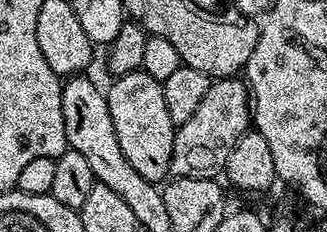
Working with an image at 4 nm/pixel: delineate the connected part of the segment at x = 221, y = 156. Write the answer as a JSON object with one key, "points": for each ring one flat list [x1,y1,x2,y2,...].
{"points":[[217,78,212,81,199,102,199,110,187,122,176,125,169,171,174,177,207,178,220,177,225,171,225,157,245,132,251,128,251,101,249,90,241,78]]}

